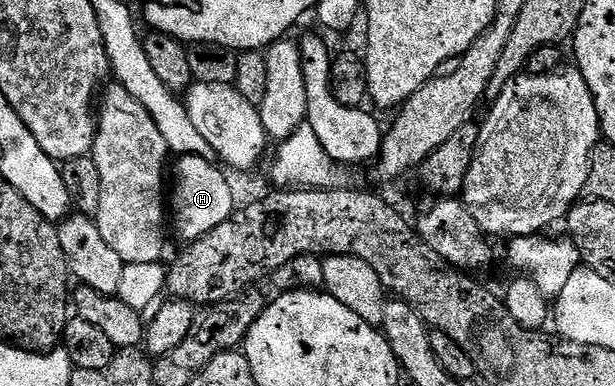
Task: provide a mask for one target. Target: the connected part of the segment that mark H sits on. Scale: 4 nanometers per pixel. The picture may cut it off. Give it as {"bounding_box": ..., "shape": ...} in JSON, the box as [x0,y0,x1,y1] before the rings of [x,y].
{"bounding_box":[171,155,233,244],"shape":[[[183,155],[176,162],[177,168],[171,171],[171,227],[186,244],[191,244],[233,216],[233,187],[216,162],[198,155]]]}

